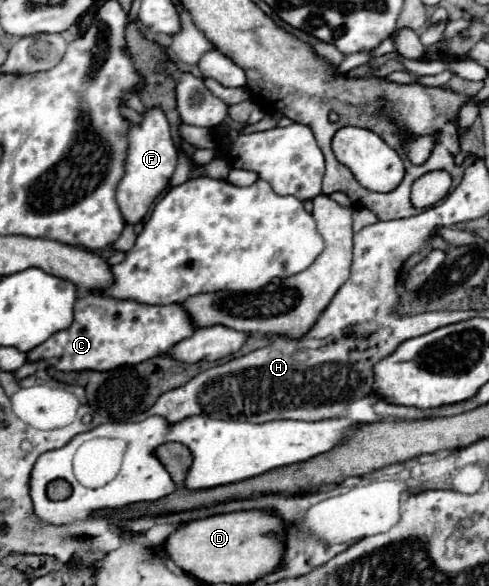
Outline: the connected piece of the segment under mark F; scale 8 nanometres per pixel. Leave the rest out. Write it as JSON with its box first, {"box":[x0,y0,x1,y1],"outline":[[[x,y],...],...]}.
{"box":[116,107,178,225],"outline":[[[150,107],[146,113],[142,113],[140,123],[130,125],[126,139],[128,139],[126,165],[124,165],[124,177],[116,187],[116,201],[124,221],[128,225],[138,225],[148,215],[156,197],[170,183],[170,177],[174,175],[176,169],[178,151],[170,137],[168,119],[160,107]]]}

